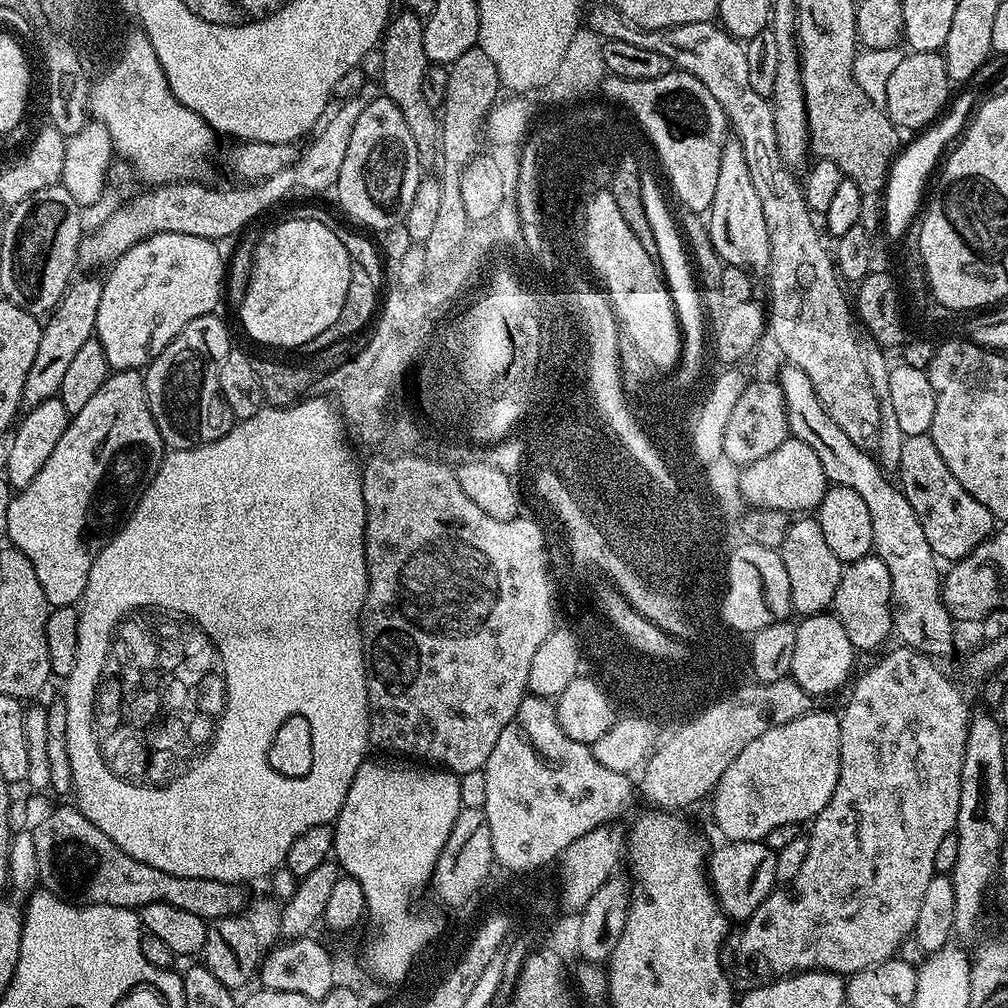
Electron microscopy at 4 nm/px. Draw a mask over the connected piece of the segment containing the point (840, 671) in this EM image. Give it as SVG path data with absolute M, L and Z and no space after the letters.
M806 616L796 624L794 662L790 676L798 686L802 686L802 690L806 690L808 696L828 696L831 692L838 691L844 683L849 683L848 675L852 672L856 656L858 657L857 649L853 648L850 637L846 635L846 626L842 626L837 616Z

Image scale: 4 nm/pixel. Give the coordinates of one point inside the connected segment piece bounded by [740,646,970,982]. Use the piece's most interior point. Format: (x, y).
(870, 857)

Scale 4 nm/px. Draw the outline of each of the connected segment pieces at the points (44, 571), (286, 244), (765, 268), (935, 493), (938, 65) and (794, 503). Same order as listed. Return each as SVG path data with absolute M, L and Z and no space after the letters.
M140 370L113 371L106 378L106 382L102 382L102 387L90 398L90 402L86 402L86 406L82 406L82 410L78 410L71 417L62 438L58 438L58 446L54 446L50 458L46 458L46 466L42 466L42 470L38 470L38 474L34 476L34 482L30 482L26 487L19 489L10 502L7 539L12 539L9 540L11 547L18 549L22 554L26 554L26 558L30 558L30 562L34 566L34 574L38 574L38 582L42 585L42 594L46 594L52 608L67 608L79 601L81 594L86 590L86 578L90 574L90 566L94 566L94 558L98 558L100 551L124 527L128 517L132 515L132 511L139 506L142 494L150 486L154 474L158 474L158 466L164 460L165 455L164 439L154 422L154 414L148 405L144 372Z
M284 220L276 224L264 237L254 244L252 269L248 275L248 285L244 297L238 302L240 324L248 331L252 340L260 344L269 344L272 348L299 349L310 338L318 338L326 326L334 326L334 318L346 302L346 290L350 287L352 260L346 254L346 246L334 238L334 234L322 222L305 220Z
M729 138L722 150L722 166L718 168L718 186L714 186L714 202L706 213L708 240L712 248L724 259L725 265L745 268L749 274L767 273L772 267L770 238L766 230L766 217L762 215L762 202L754 191L754 181L746 167L746 154L736 139Z
M931 435L905 436L902 442L902 458L898 487L903 492L906 502L914 506L914 514L918 514L918 522L922 522L922 530L926 534L926 542L930 542L930 550L941 561L955 562L966 558L994 531L994 517L982 502L975 500L966 490L962 490L962 482L950 474L950 466L942 462L942 454L938 454L938 446L934 446Z
M909 51L898 62L894 74L886 86L886 111L897 129L928 128L934 120L945 111L950 100L948 94L950 81L946 74L946 62L940 52L913 52Z
M786 439L778 450L766 454L766 458L758 458L758 462L743 465L740 472L740 493L754 508L782 510L789 514L808 514L819 509L822 498L829 490L826 470L822 470L822 462L818 462L818 454L806 446L801 440Z

